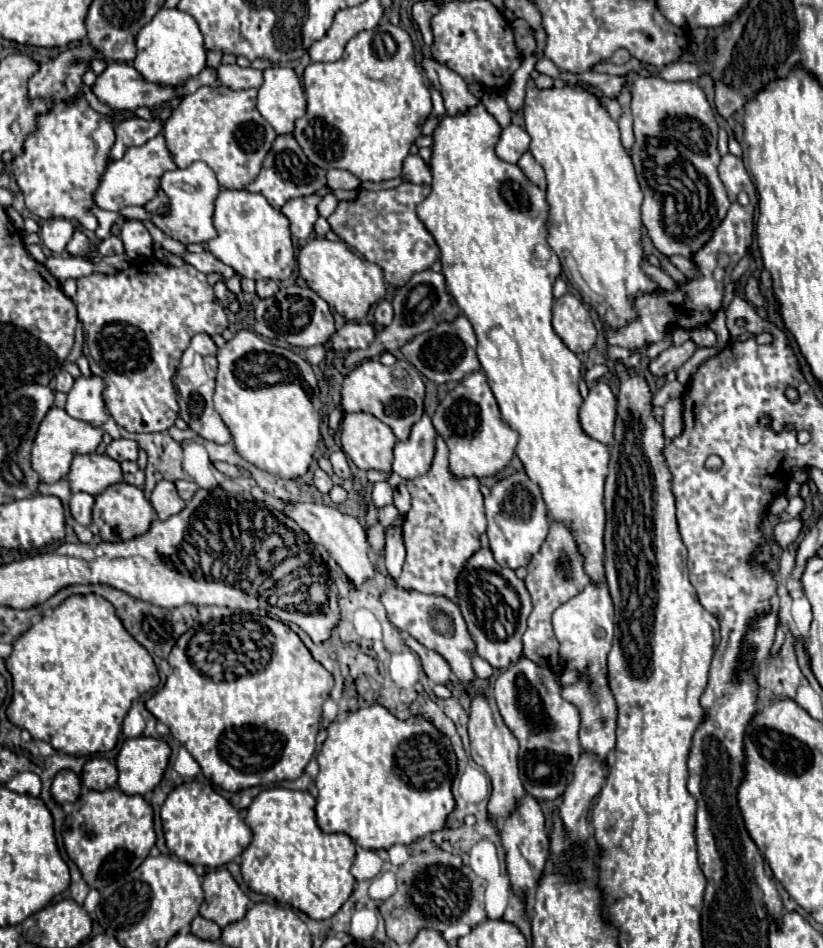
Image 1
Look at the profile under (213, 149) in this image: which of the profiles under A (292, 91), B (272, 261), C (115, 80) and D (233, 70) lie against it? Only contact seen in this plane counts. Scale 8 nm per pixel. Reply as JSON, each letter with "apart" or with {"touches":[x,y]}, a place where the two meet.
{"A":{"touches":[262,115]},"B":{"touches":[231,189]},"C":{"touches":[199,87]},"D":{"touches":[238,89]}}

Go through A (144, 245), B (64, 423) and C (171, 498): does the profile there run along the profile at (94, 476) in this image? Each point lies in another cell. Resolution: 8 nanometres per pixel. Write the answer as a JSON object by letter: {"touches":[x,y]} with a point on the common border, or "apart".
{"A":"apart","B":{"touches":[73,458]},"C":"apart"}

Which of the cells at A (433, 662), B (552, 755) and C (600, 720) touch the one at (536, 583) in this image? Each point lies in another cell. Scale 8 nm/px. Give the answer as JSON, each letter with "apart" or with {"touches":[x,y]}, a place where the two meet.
{"A":"apart","B":{"touches":[540,665]},"C":{"touches":[552,623]}}

